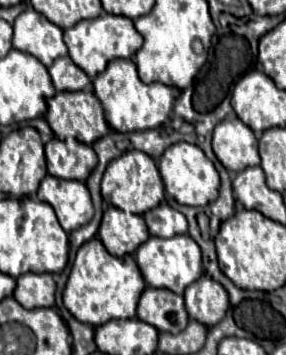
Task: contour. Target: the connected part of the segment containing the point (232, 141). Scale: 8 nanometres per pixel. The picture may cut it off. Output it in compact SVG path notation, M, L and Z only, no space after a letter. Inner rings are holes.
M230 114L214 128L212 150L226 170L240 172L248 166L258 166L258 140L254 132L236 116Z

